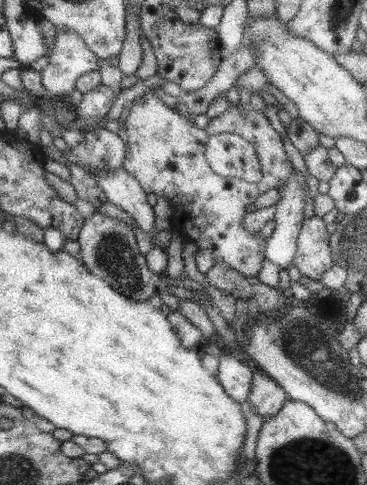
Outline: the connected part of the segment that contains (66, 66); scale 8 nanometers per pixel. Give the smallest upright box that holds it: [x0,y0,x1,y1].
[40,31,97,97]

